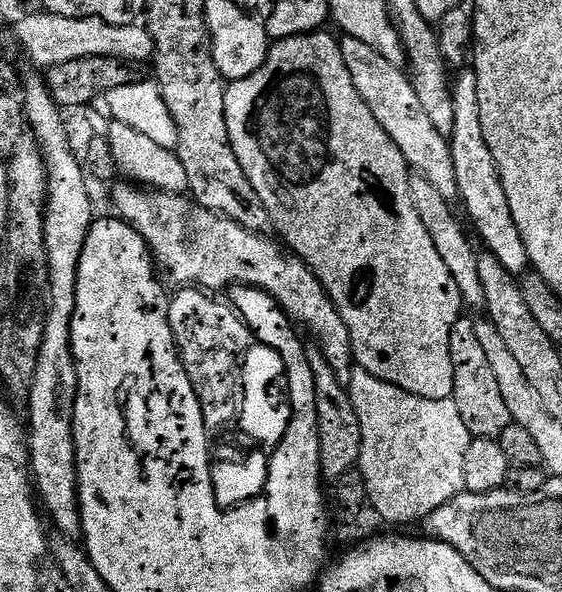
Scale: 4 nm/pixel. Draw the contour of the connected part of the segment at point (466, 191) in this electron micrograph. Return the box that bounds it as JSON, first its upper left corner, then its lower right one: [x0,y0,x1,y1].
[451,68,530,276]

